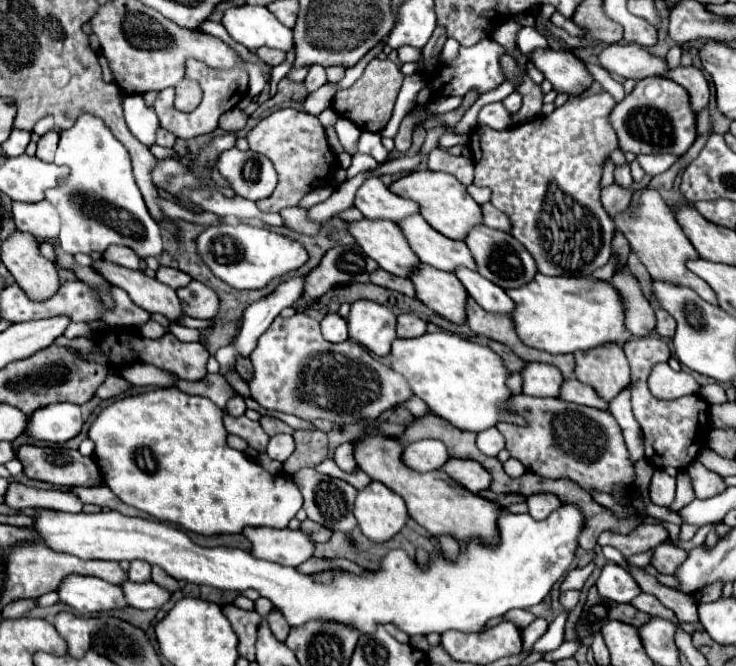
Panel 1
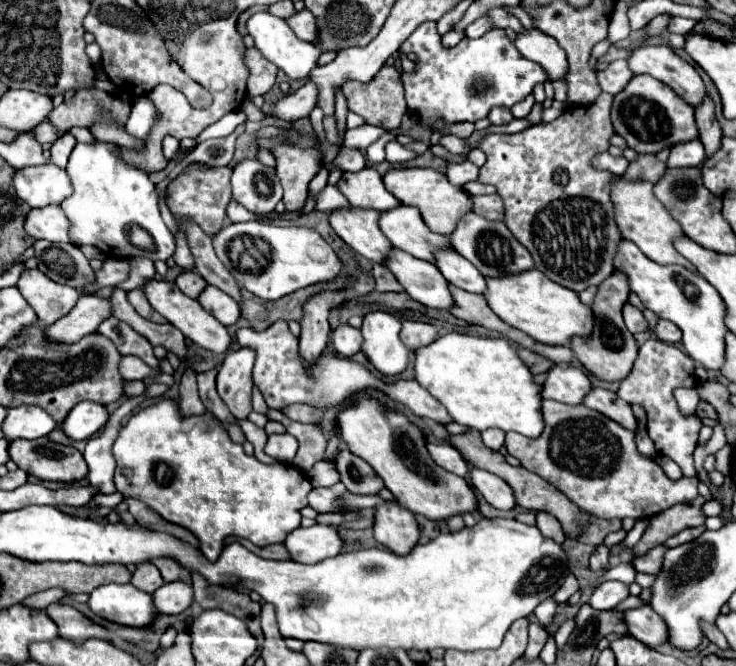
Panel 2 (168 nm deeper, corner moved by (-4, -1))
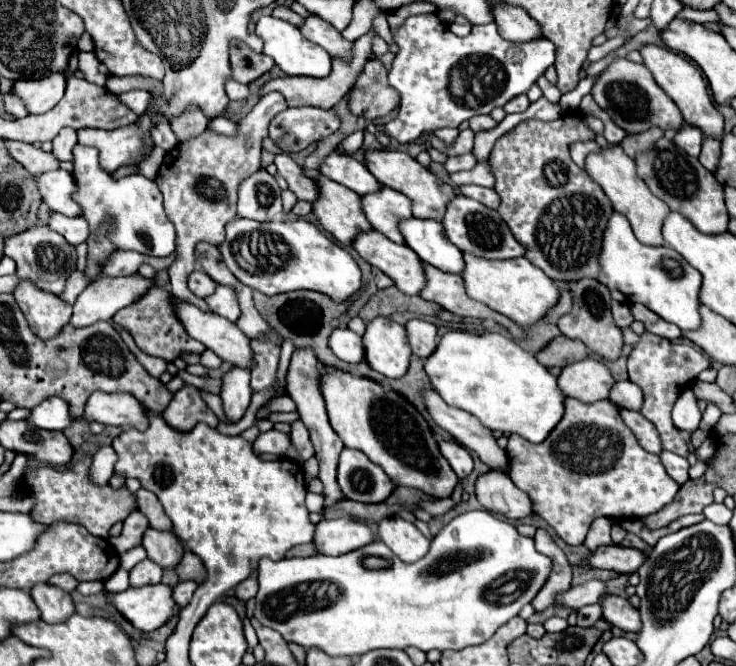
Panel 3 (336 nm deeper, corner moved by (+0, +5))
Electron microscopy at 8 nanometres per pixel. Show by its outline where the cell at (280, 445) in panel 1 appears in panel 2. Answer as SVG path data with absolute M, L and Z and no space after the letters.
M289 433L283 435L269 435L269 441L265 445L265 453L271 455L279 463L291 463L291 459L297 453L297 439Z

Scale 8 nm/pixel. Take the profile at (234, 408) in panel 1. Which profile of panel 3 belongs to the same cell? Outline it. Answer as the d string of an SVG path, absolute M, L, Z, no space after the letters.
M233 367L229 373L223 375L223 391L221 391L221 399L223 399L223 411L225 417L231 423L237 423L249 403L251 403L251 387L249 387L249 373L245 369Z

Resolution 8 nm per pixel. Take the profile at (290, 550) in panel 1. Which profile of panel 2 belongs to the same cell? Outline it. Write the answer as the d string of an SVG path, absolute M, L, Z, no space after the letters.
M313 525L297 527L291 531L283 543L297 563L319 563L323 559L335 557L341 551L341 537L333 527Z

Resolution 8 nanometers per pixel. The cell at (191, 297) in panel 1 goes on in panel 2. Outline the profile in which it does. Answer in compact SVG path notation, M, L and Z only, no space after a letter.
M207 285L201 291L197 301L201 303L201 307L209 315L213 315L223 325L233 325L239 319L239 305L237 305L237 301L233 297L229 297L227 293L223 293L221 289L215 289L213 285Z

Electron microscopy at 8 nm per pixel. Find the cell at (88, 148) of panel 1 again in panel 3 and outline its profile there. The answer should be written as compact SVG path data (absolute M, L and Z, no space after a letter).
M75 145L73 155L73 177L77 181L75 201L79 201L83 217L87 219L91 231L103 223L109 223L109 237L119 249L133 249L137 253L153 257L167 257L175 251L175 227L165 215L163 197L155 181L149 181L139 173L115 181L99 167L99 153L93 147Z

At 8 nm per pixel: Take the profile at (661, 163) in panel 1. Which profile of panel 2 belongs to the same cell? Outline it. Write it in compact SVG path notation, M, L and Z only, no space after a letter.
M699 139L687 141L687 143L679 143L675 147L671 147L669 159L667 159L667 167L675 169L675 167L699 167L705 159L705 149L703 143Z

